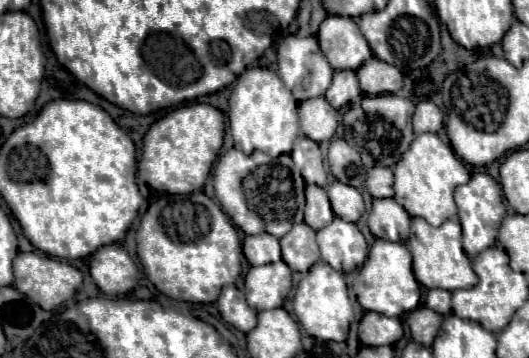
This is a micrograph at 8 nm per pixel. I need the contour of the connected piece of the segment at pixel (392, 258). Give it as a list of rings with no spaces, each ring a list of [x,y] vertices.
[[[376,239],[376,243],[370,247],[370,255],[360,269],[358,277],[352,285],[358,303],[366,311],[386,313],[388,317],[400,317],[408,311],[414,311],[420,303],[420,285],[412,273],[412,257],[404,243],[392,243],[384,239]]]

